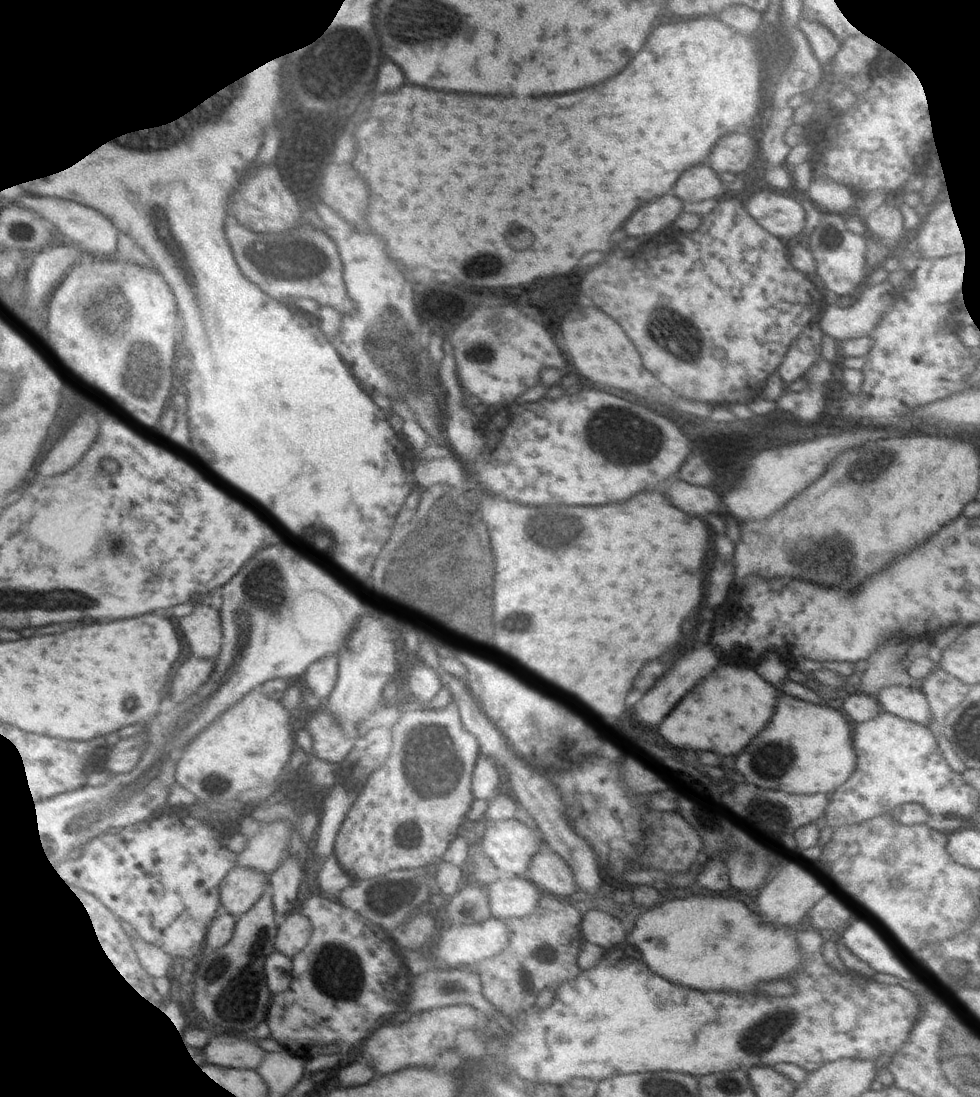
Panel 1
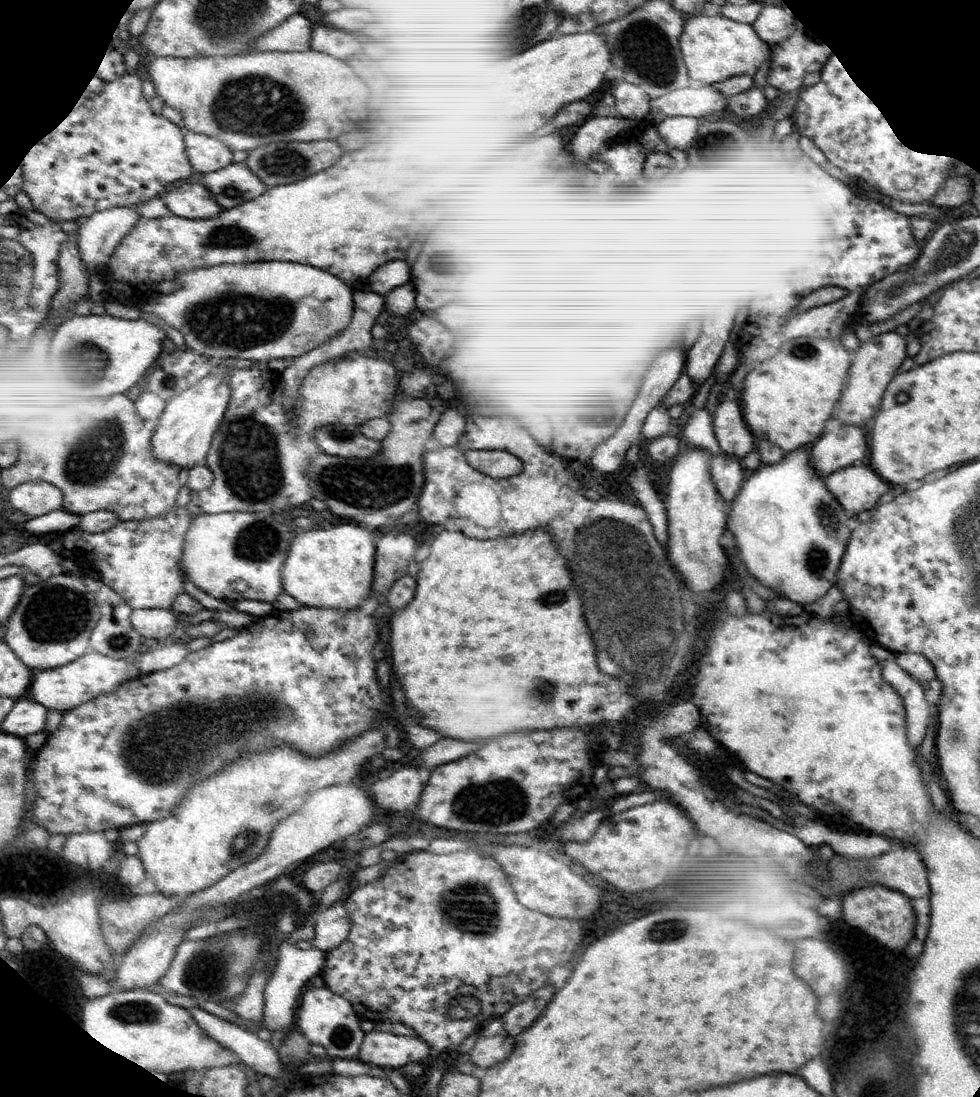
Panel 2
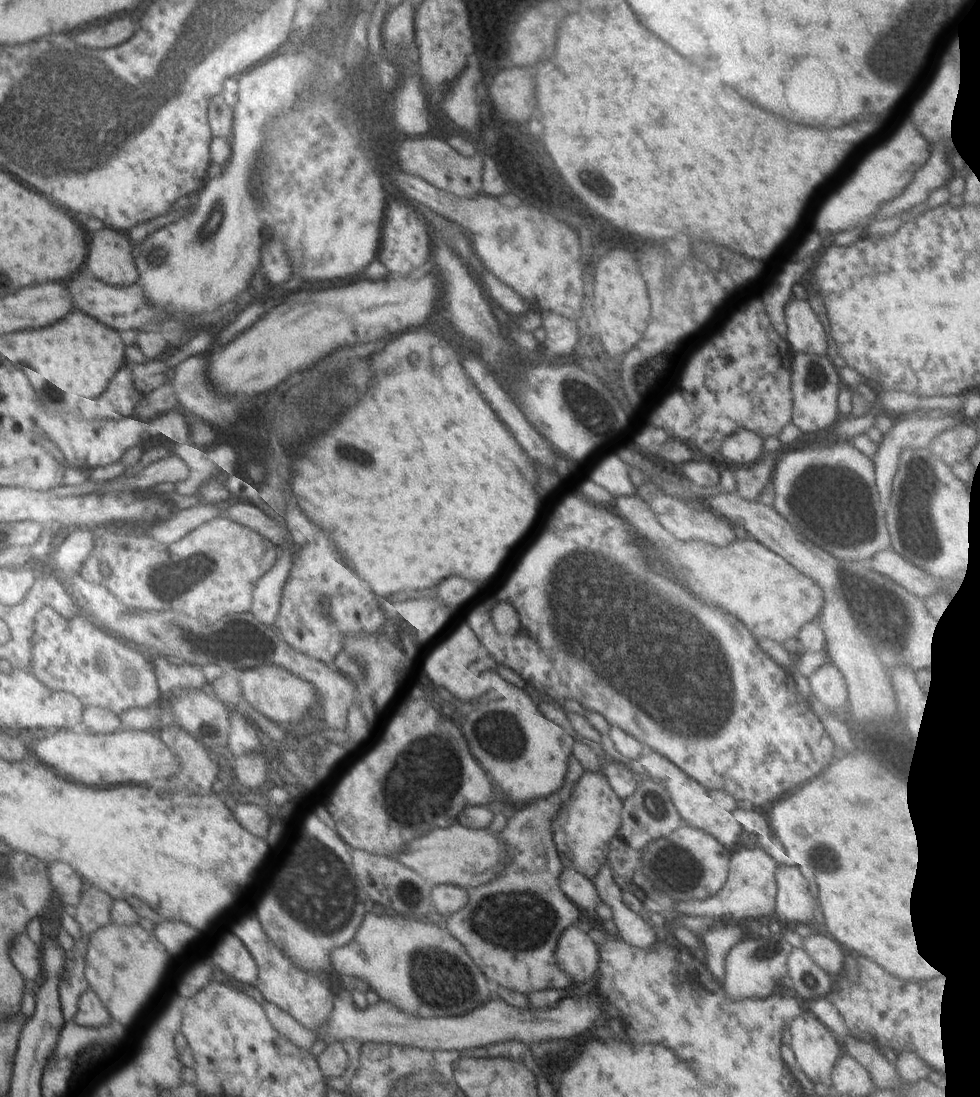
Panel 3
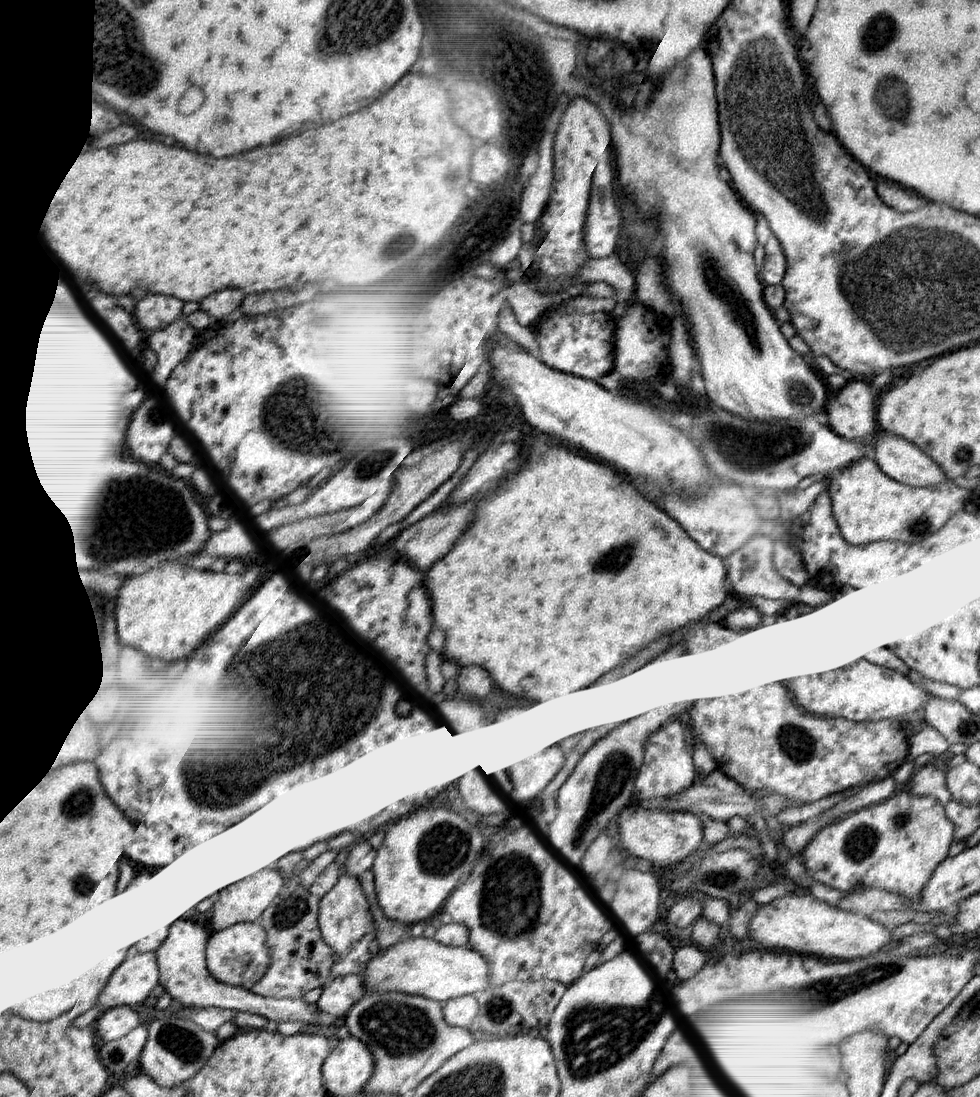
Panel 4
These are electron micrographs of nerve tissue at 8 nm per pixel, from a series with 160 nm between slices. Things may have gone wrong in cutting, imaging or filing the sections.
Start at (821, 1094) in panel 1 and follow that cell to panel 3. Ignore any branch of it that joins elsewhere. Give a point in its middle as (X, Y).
(383, 1023)

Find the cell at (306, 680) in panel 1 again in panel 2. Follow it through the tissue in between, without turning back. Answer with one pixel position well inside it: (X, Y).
(727, 472)

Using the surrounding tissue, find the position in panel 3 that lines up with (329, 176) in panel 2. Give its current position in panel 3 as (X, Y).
(187, 912)

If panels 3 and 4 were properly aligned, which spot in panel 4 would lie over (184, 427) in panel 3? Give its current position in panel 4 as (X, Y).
(766, 562)

